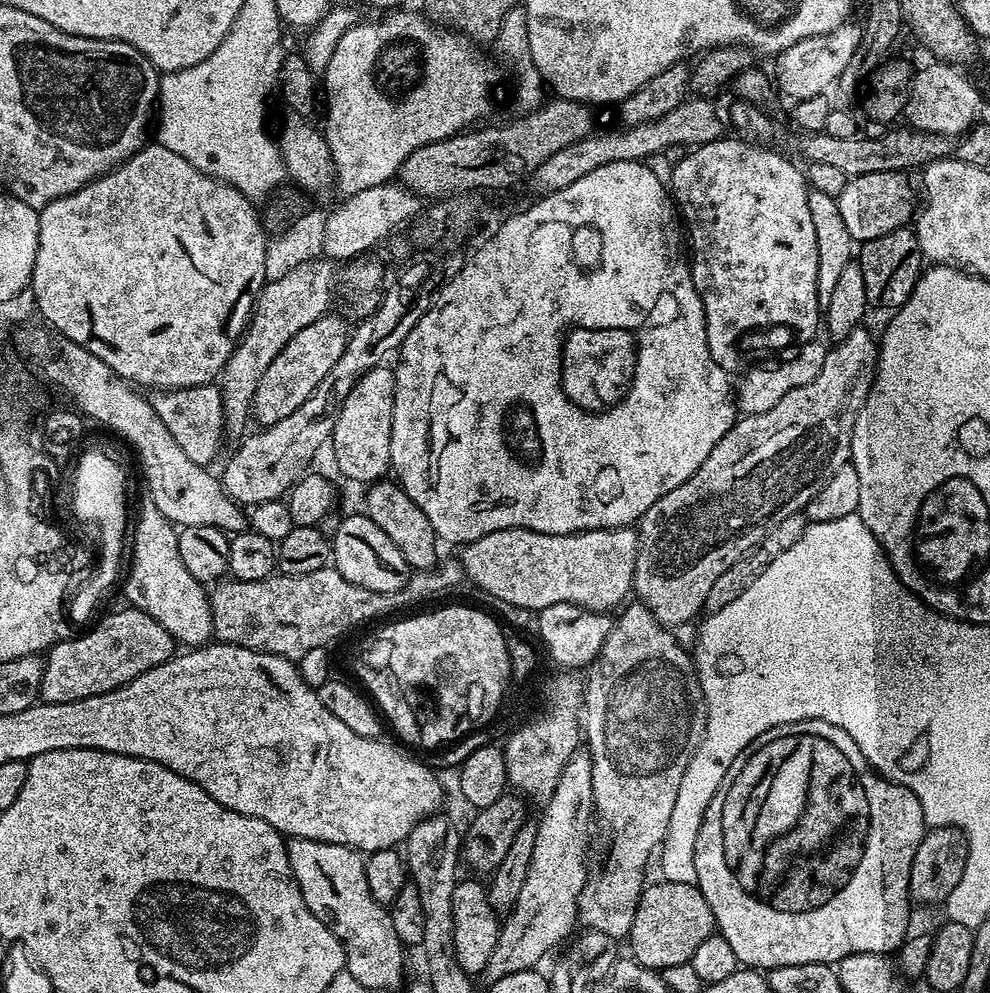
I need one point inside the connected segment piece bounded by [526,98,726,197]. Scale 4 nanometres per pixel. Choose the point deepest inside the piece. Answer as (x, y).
(695, 122)

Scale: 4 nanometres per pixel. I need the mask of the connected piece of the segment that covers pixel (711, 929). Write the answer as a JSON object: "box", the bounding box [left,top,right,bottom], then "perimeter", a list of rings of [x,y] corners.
{"box":[626,879,717,970],"perimeter":[[[665,879],[663,883],[649,883],[641,892],[637,913],[626,937],[627,943],[632,943],[631,959],[653,970],[689,963],[694,950],[717,931],[710,902],[706,902],[695,883],[683,879]]]}

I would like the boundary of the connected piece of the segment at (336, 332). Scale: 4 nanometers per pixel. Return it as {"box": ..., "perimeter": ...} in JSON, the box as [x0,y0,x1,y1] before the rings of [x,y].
{"box":[252,314,350,425],"perimeter":[[[325,314],[310,326],[306,326],[306,330],[298,330],[298,334],[294,334],[294,338],[286,342],[278,358],[274,358],[270,366],[266,366],[266,374],[262,374],[262,382],[258,386],[256,397],[252,400],[255,419],[257,416],[261,420],[261,425],[282,422],[286,414],[294,414],[294,410],[298,410],[298,406],[302,406],[302,402],[306,402],[306,398],[314,394],[314,386],[318,386],[318,382],[326,378],[334,362],[342,358],[342,350],[350,335],[350,324],[343,315],[332,315]]]}

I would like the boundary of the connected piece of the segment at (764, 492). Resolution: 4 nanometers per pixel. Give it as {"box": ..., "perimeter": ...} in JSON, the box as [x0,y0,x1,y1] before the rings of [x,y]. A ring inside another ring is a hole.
{"box":[632,326,880,630],"perimeter":[[[859,326],[829,347],[826,363],[822,366],[822,374],[818,374],[818,378],[814,378],[814,382],[810,382],[806,386],[798,386],[798,390],[790,390],[790,394],[786,394],[786,398],[782,398],[782,402],[778,402],[771,410],[766,410],[766,414],[741,415],[732,425],[731,430],[720,439],[718,446],[714,446],[714,450],[710,450],[710,458],[706,458],[706,462],[702,462],[700,469],[690,478],[686,478],[686,482],[682,482],[682,486],[678,486],[678,490],[670,490],[670,494],[658,498],[658,502],[654,502],[654,506],[650,506],[650,510],[646,510],[644,517],[639,520],[640,545],[634,566],[632,586],[635,595],[640,595],[637,597],[652,611],[657,622],[663,624],[665,628],[676,630],[679,624],[694,619],[696,615],[699,617],[705,611],[706,598],[721,574],[725,570],[730,570],[730,566],[734,566],[734,562],[738,562],[745,552],[760,544],[762,538],[766,538],[768,531],[774,526],[778,526],[778,522],[782,522],[782,518],[790,518],[790,514],[807,509],[810,498],[814,498],[814,494],[818,494],[818,490],[824,488],[824,483],[836,473],[836,469],[849,463],[852,454],[852,427],[856,421],[856,413],[862,410],[862,406],[870,394],[872,383],[876,377],[876,364],[880,361],[877,337],[875,335],[872,337],[865,328]]]}

